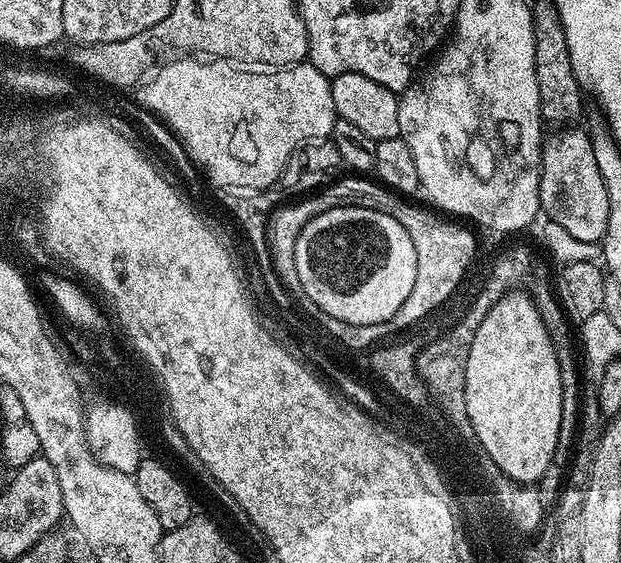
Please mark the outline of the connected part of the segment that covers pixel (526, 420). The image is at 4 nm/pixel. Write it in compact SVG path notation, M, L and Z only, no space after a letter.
M513 292L503 296L476 328L466 361L464 396L473 437L484 446L496 466L515 478L533 478L539 482L554 464L554 454L559 451L564 434L564 395L560 365L548 328L544 328L542 314L527 293Z

